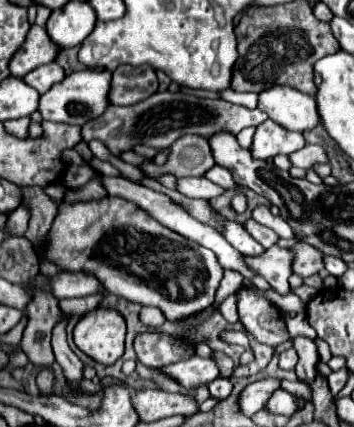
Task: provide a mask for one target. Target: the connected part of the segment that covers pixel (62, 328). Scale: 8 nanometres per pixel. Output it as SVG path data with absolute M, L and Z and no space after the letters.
M64 314L62 316L62 322L54 326L52 330L52 348L54 348L54 356L56 356L56 362L64 368L64 376L66 380L70 380L72 384L80 382L82 380L82 362L78 360L78 356L70 350L68 342L66 342L66 324L70 320L70 314Z

